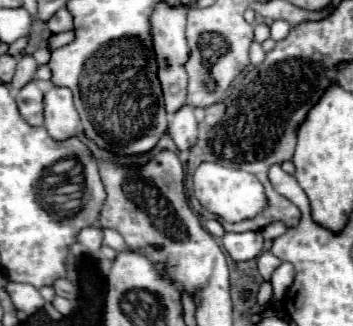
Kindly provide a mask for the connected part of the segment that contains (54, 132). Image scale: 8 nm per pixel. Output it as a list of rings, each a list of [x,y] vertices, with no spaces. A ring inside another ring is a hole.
[[[50,88],[44,96],[44,126],[54,140],[80,134],[80,116],[68,88]]]

